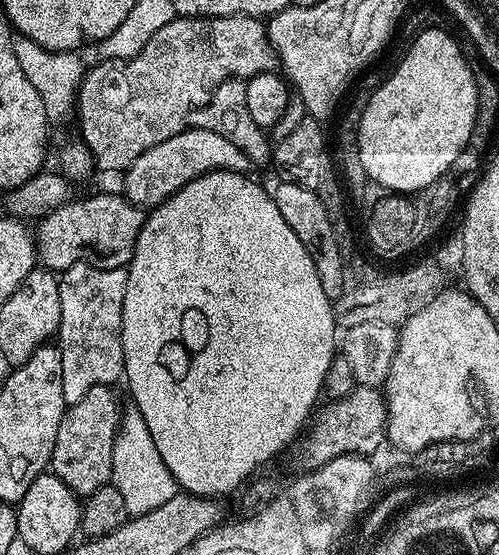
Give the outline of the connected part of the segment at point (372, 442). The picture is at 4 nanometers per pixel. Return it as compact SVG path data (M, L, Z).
M357 386L345 399L334 400L326 404L325 409L322 407L312 417L303 436L306 469L318 468L340 456L369 458L374 455L372 452L381 443L383 445L386 443L385 423L389 415L385 409L385 397L381 388Z

